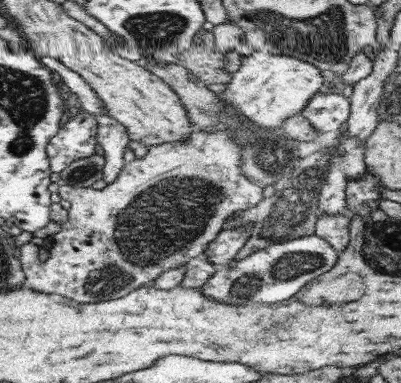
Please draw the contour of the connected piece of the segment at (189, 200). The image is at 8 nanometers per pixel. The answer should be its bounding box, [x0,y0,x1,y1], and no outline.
[18,126,265,304]

